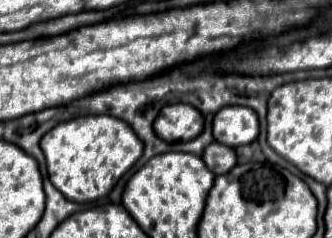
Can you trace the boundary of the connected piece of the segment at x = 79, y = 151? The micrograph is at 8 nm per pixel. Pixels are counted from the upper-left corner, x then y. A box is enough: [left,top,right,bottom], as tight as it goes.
[40,116,144,202]

